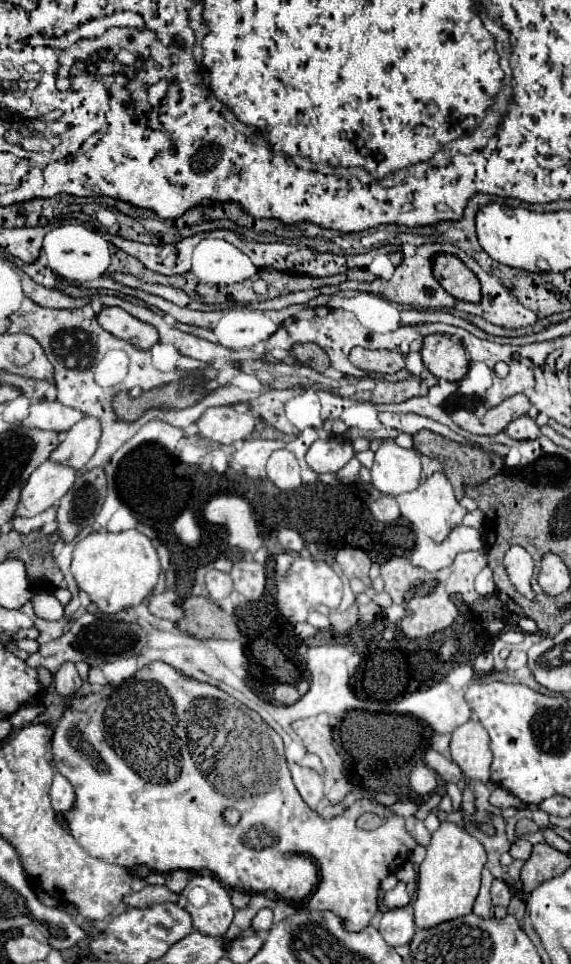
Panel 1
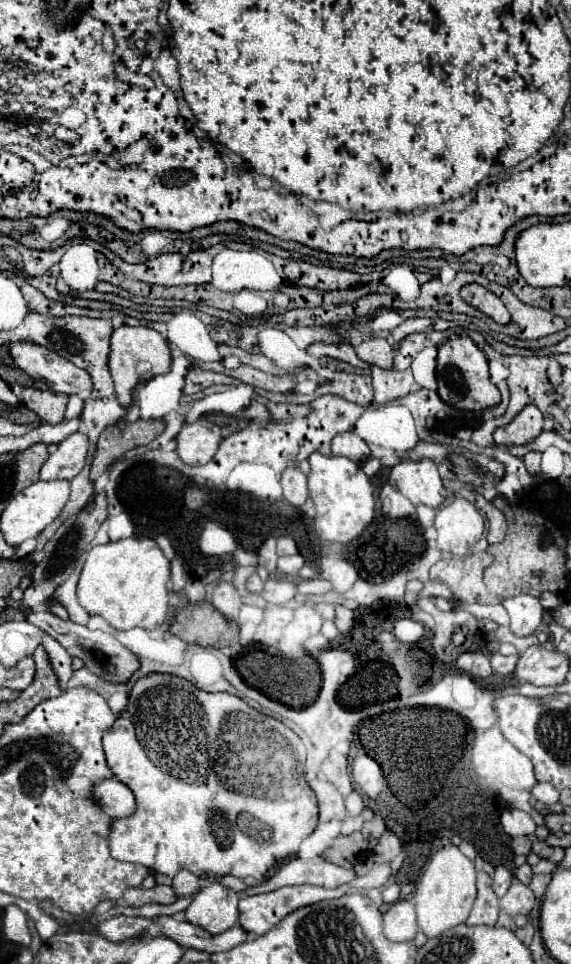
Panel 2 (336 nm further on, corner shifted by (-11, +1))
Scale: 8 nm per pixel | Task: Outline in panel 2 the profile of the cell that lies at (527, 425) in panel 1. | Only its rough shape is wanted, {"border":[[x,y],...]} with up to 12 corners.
{"border":[[535,450],[523,456],[529,474],[539,474],[541,452]]}

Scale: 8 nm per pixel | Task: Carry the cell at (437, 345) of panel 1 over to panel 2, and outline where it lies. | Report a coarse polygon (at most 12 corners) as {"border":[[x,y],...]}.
{"border":[[469,336],[439,346],[441,400],[459,410],[499,404],[487,358]]}

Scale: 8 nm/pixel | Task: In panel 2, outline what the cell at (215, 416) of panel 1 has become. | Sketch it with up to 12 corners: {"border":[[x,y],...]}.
{"border":[[205,418],[185,424],[177,452],[187,464],[207,464],[223,440]]}

